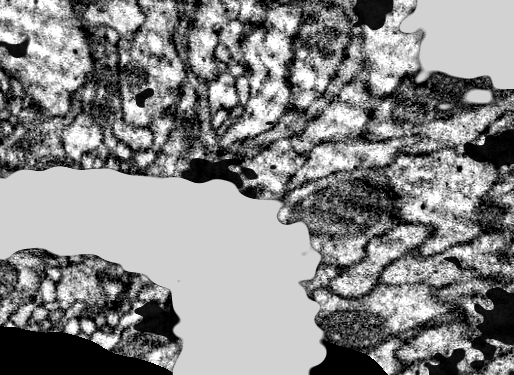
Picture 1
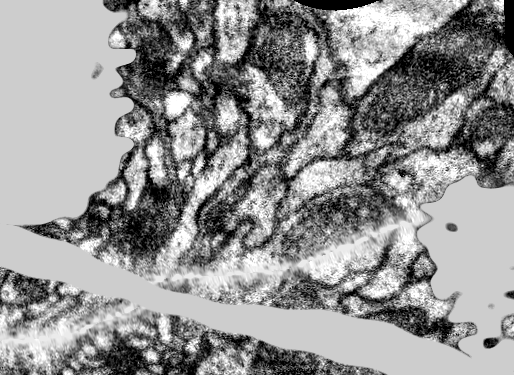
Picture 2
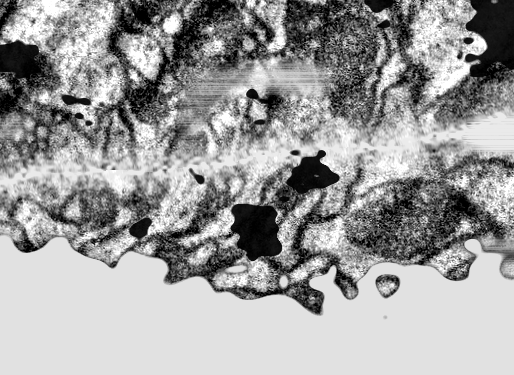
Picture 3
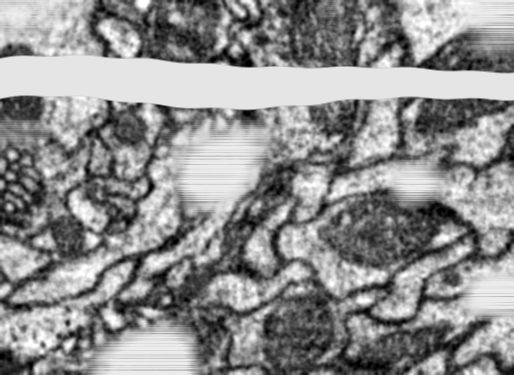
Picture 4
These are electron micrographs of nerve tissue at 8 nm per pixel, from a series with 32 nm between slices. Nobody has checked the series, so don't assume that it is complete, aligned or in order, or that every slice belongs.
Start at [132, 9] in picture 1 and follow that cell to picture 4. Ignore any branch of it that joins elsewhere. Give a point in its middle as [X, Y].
[122, 37]

